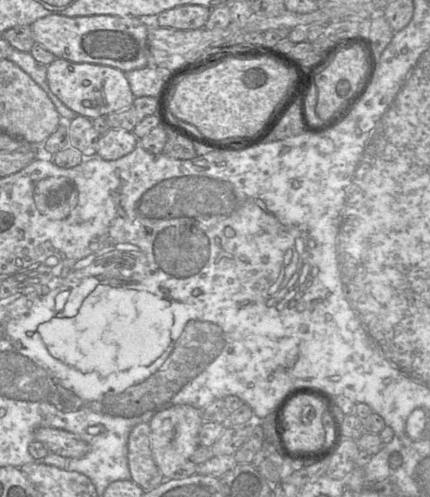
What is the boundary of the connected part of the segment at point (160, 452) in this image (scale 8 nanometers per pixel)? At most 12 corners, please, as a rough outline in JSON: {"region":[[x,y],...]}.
{"region":[[180,404],[149,425],[152,457],[164,479],[199,446],[202,410]]}

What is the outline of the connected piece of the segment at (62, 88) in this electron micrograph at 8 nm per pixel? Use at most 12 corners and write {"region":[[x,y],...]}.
{"region":[[56,58],[52,93],[88,119],[135,97],[118,68]]}

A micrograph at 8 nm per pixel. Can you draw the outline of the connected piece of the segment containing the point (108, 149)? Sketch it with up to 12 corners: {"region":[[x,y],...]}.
{"region":[[110,129],[100,137],[97,156],[118,160],[135,150],[132,131]]}

